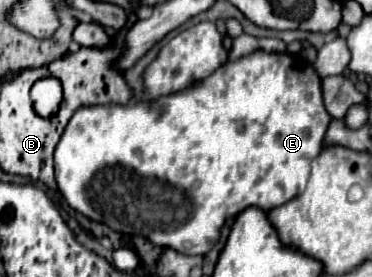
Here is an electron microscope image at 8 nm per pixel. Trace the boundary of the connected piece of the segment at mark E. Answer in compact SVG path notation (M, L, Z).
M255 51L247 57L241 57L239 61L225 63L213 75L193 85L191 89L161 97L157 101L139 101L137 105L89 105L77 109L55 147L55 181L59 183L57 187L65 201L85 217L99 221L113 231L125 235L141 235L155 245L171 247L185 255L201 255L219 241L219 229L223 227L223 223L233 219L241 209L259 207L263 211L269 211L297 197L297 193L303 193L311 169L311 159L317 157L323 149L323 137L329 121L331 117L325 111L321 97L321 77L315 73L309 61L305 61L301 55Z

